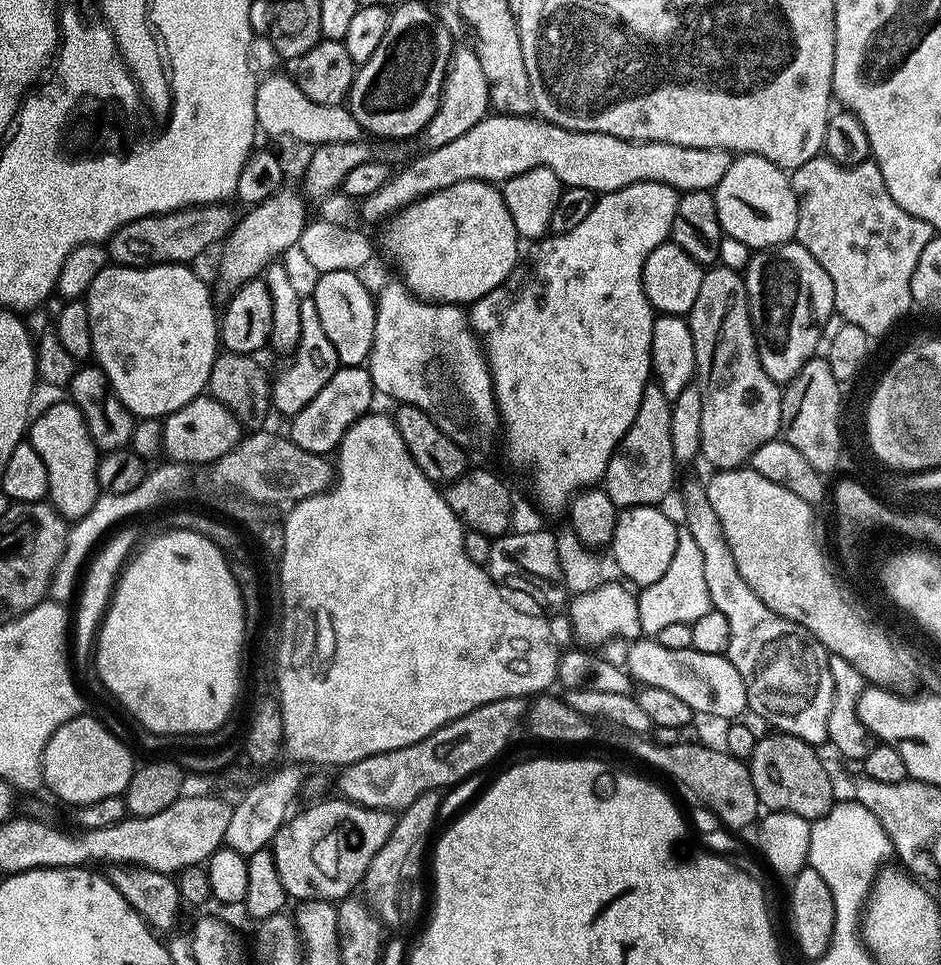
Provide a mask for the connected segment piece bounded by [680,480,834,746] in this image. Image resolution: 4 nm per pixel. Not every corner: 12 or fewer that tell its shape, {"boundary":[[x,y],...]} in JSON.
{"boundary":[[703,483],[680,492],[751,715],[828,744],[829,653],[734,566]]}

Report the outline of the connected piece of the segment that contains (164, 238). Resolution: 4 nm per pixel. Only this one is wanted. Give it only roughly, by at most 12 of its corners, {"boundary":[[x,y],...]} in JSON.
{"boundary":[[224,202],[126,222],[106,241],[122,268],[191,265],[231,234]]}

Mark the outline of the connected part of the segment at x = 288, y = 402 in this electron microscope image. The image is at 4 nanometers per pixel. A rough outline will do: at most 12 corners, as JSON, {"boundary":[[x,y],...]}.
{"boundary":[[301,299],[302,332],[288,365],[271,377],[271,407],[291,418],[341,367]]}

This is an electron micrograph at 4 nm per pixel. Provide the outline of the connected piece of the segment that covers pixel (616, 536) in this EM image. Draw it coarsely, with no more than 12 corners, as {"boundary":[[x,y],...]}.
{"boundary":[[647,504],[617,515],[610,553],[629,585],[658,582],[678,524]]}

